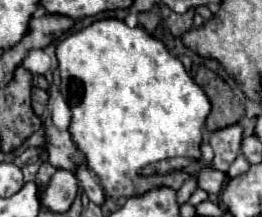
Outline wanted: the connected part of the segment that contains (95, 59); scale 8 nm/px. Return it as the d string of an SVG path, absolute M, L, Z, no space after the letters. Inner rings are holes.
M99 20L89 28L83 28L71 36L67 36L57 46L59 60L59 76L61 76L61 94L65 102L71 106L71 136L77 148L85 154L85 162L89 170L99 178L101 188L113 200L131 198L135 194L145 194L157 186L173 186L179 190L191 174L183 170L173 170L169 174L143 176L143 168L151 162L159 162L171 156L187 156L201 158L201 132L205 126L205 118L209 116L209 100L205 92L193 82L183 64L169 54L163 42L151 38L145 30L129 28L121 20Z

